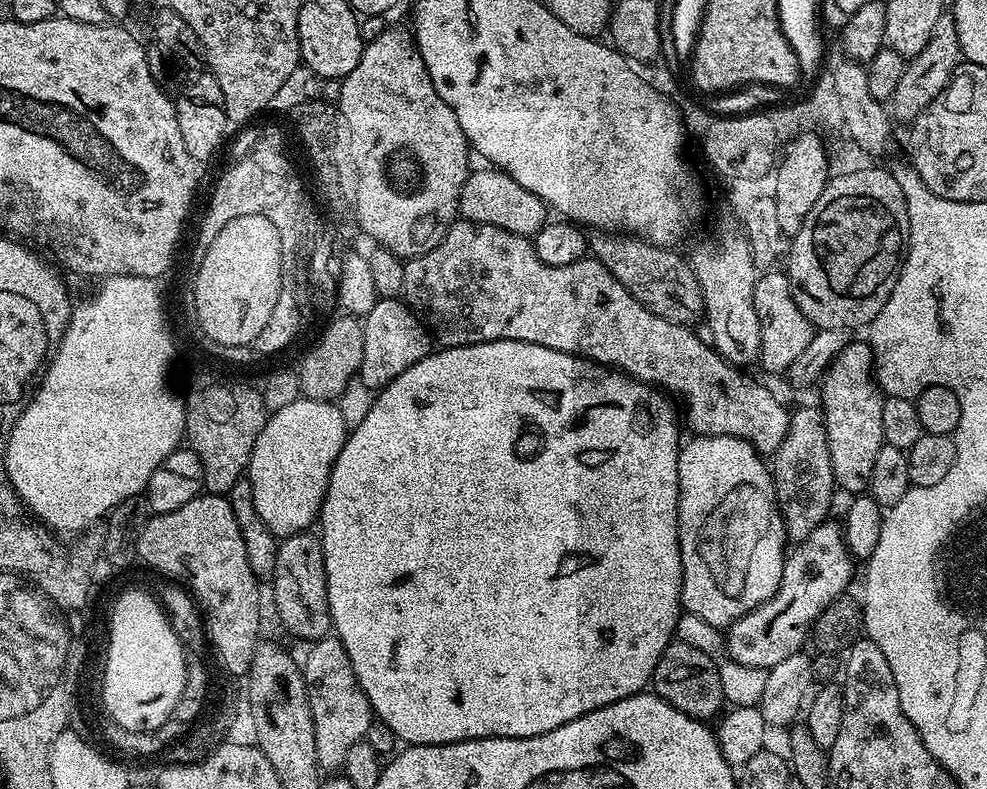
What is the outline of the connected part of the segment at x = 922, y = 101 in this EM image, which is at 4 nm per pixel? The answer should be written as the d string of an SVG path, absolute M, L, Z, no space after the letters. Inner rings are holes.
M945 14L942 18L938 18L938 23L934 25L934 34L930 42L926 42L924 49L918 55L911 57L904 65L904 73L890 101L890 115L893 121L917 120L928 109L928 104L934 102L934 98L938 98L945 86L952 81L952 75L958 71L961 64L956 23L951 14Z

